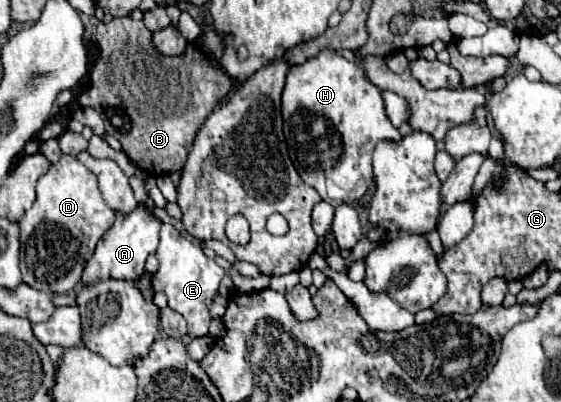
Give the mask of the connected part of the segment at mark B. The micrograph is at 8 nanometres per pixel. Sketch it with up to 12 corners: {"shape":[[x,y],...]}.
{"shape":[[143,21],[97,25],[79,103],[149,175],[179,171],[231,79]]}

